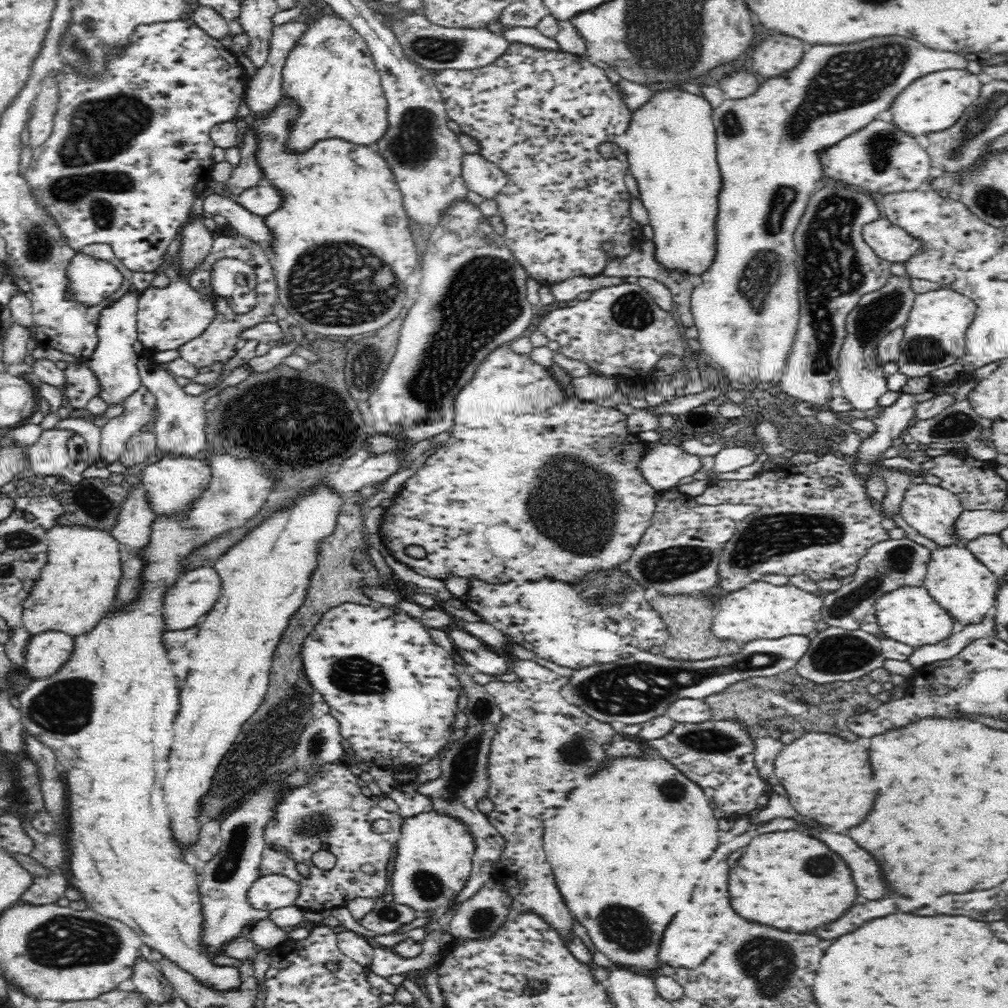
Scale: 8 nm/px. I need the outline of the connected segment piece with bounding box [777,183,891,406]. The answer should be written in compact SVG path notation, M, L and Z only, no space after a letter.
M828 183L826 186L828 188L810 196L806 212L794 233L793 240L797 250L795 267L799 274L799 326L782 380L777 383L780 385L781 394L787 395L788 399L820 406L828 404L828 400L832 398L832 380L838 377L838 353L844 342L848 313L858 304L863 294L880 288L891 273L891 264L878 258L861 235L864 224L883 217L876 202L868 200L864 194L858 194L843 184Z

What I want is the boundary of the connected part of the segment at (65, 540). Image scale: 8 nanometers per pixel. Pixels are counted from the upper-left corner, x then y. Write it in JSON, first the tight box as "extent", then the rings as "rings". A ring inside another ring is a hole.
{"extent":[24,525,122,639],"rings":[[[60,525],[47,534],[50,544],[48,566],[24,595],[24,630],[31,636],[44,632],[63,632],[73,639],[87,635],[113,609],[122,576],[117,542],[109,532],[83,526]]]}

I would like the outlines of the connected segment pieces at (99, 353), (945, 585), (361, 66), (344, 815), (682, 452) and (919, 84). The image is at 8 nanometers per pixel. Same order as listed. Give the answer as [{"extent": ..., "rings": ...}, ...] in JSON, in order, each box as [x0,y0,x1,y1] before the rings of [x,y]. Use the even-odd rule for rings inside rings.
[{"extent":[83,290,142,406],"rings":[[[130,290],[126,296],[123,296],[114,302],[110,308],[106,308],[100,316],[100,324],[98,330],[98,344],[94,352],[83,360],[92,374],[96,376],[99,386],[97,392],[98,398],[108,404],[108,406],[116,406],[116,404],[125,404],[130,396],[135,395],[142,386],[140,375],[137,369],[137,358],[141,352],[137,347],[137,314],[139,309],[140,292]]]},{"extent":[923,543,1000,624],"rings":[[[965,543],[949,544],[931,550],[927,560],[927,573],[923,585],[928,593],[946,608],[954,620],[972,624],[984,615],[990,614],[995,608],[1000,580],[990,571]]]},{"extent":[282,14,388,156],"rings":[[[322,14],[310,23],[310,30],[285,58],[282,75],[282,102],[297,108],[296,116],[289,120],[288,136],[283,150],[291,156],[304,155],[324,140],[343,140],[358,147],[375,147],[388,133],[388,104],[381,85],[381,74],[365,40],[337,15]]]},{"extent":[260,763,403,913],"rings":[[[338,763],[338,764],[328,764],[323,771],[320,772],[319,776],[316,776],[310,784],[306,784],[306,786],[302,786],[301,788],[296,788],[296,792],[292,792],[290,795],[285,797],[285,800],[278,808],[276,808],[276,818],[268,822],[266,830],[264,832],[264,840],[266,840],[266,848],[264,848],[262,862],[260,866],[260,874],[262,875],[271,875],[271,874],[282,874],[284,876],[292,877],[294,880],[300,882],[300,896],[296,899],[296,905],[302,907],[307,913],[314,912],[322,912],[328,911],[335,907],[342,907],[354,900],[356,898],[369,898],[369,899],[380,899],[385,893],[389,893],[389,880],[388,880],[388,864],[390,864],[390,858],[394,856],[394,848],[396,848],[396,844],[399,841],[400,827],[403,823],[403,816],[398,812],[388,812],[384,810],[375,799],[371,799],[370,794],[366,792],[364,785],[361,784],[360,780],[356,775],[354,775],[347,767],[346,764]],[[376,820],[389,820],[391,824],[391,830],[389,832],[374,832],[372,830],[372,824],[376,822]],[[274,846],[282,846],[284,850],[282,852],[276,851]],[[322,846],[328,846],[328,851],[332,852],[334,856],[336,856],[336,866],[332,868],[332,870],[320,870],[317,868],[312,862],[312,854],[314,852],[318,852],[318,850],[322,849]],[[297,864],[304,864],[309,868],[309,873],[302,875],[298,869],[296,869]],[[365,864],[372,864],[375,867],[374,874],[366,874],[361,870],[361,867]]]},{"extent":[640,443,704,491],"rings":[[[654,443],[640,460],[640,471],[657,491],[666,491],[679,480],[698,474],[704,464],[702,455],[694,454],[688,444]]]},{"extent":[892,68,982,138],"rings":[[[946,68],[940,72],[926,74],[918,80],[914,80],[892,104],[894,110],[894,120],[904,126],[912,134],[920,134],[915,138],[922,138],[930,132],[942,132],[946,128],[954,125],[966,111],[980,98],[982,82],[976,74],[970,70]]]}]

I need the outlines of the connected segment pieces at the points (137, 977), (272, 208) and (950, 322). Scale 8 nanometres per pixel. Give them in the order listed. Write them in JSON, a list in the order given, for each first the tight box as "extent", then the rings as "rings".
[{"extent":[131,956,173,1004],"rings":[[[138,956],[132,967],[131,980],[134,988],[155,1004],[172,998],[173,989],[166,977],[154,967],[155,963]]]},{"extent":[235,182,286,217],"rings":[[[265,182],[239,191],[235,200],[238,200],[250,212],[265,217],[274,214],[276,210],[286,204],[284,192],[280,191],[278,187]]]},{"extent":[895,286,977,378],"rings":[[[950,286],[915,296],[912,310],[903,329],[895,360],[898,372],[906,378],[930,376],[938,368],[956,364],[966,354],[965,334],[972,324],[977,304],[966,295],[956,292]]]}]

